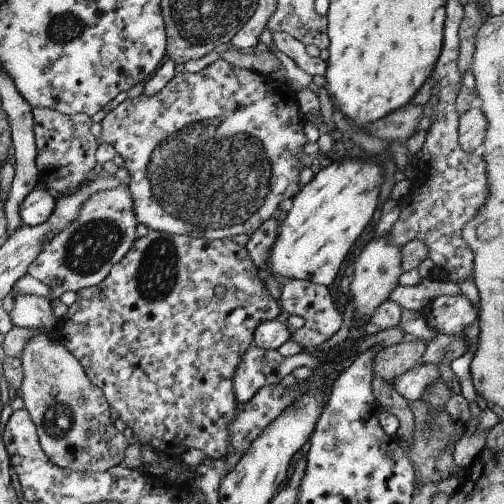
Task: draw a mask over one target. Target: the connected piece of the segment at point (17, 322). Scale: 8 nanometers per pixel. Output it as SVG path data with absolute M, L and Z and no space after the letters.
M17 294L8 316L12 326L43 329L46 333L58 324L58 318L51 312L50 300L30 294Z

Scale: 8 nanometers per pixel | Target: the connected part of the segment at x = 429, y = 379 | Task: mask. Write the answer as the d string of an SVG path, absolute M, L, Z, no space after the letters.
M417 364L411 367L405 374L393 378L393 390L403 396L405 400L413 402L421 399L427 386L431 386L439 378L439 370L435 364Z

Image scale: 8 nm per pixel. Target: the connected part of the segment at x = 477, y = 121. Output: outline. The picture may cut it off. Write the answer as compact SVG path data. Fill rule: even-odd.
M469 108L458 115L458 143L463 152L480 150L487 130L487 120L480 108Z

